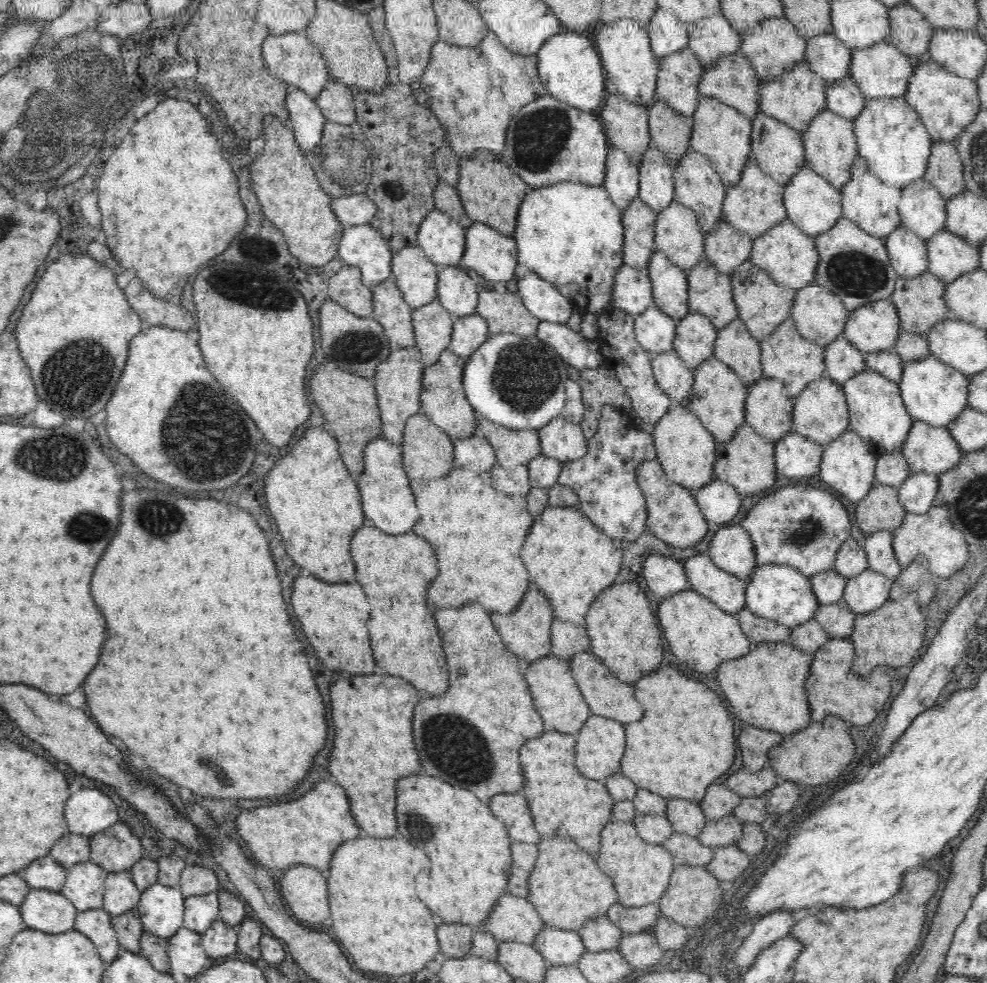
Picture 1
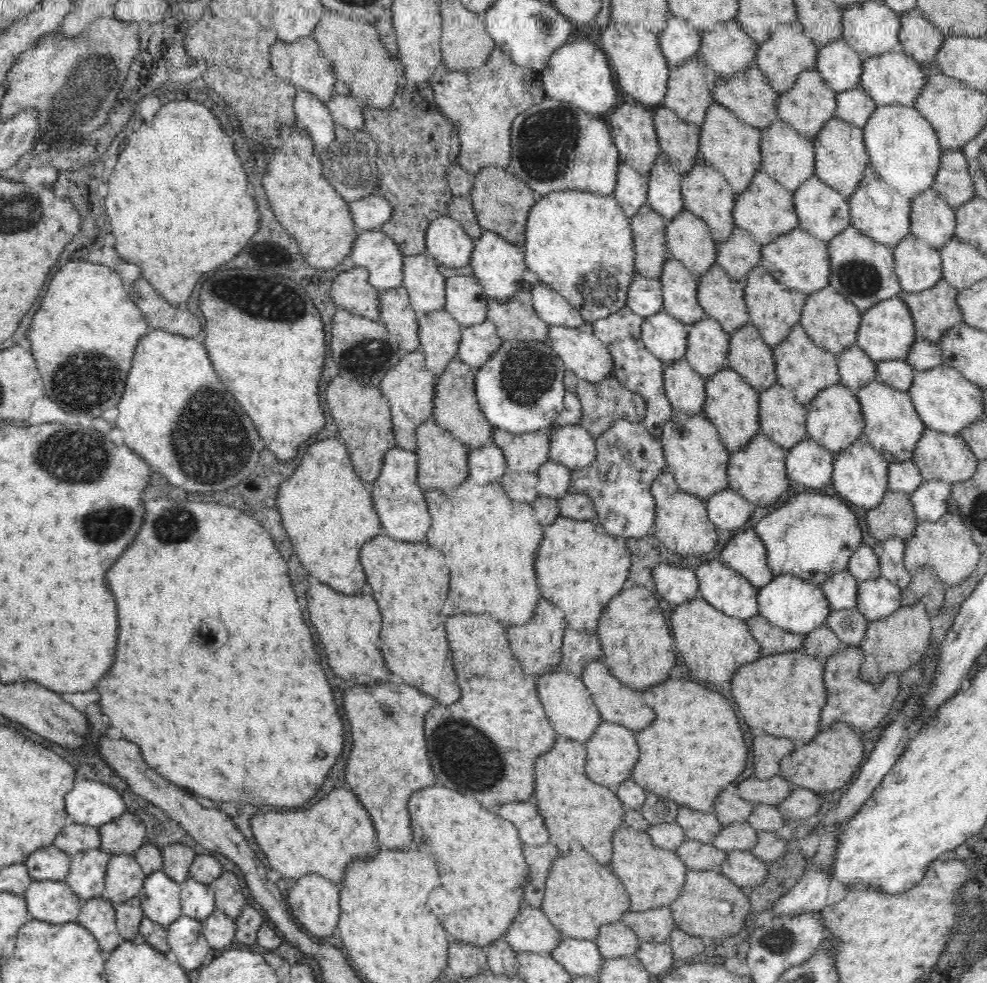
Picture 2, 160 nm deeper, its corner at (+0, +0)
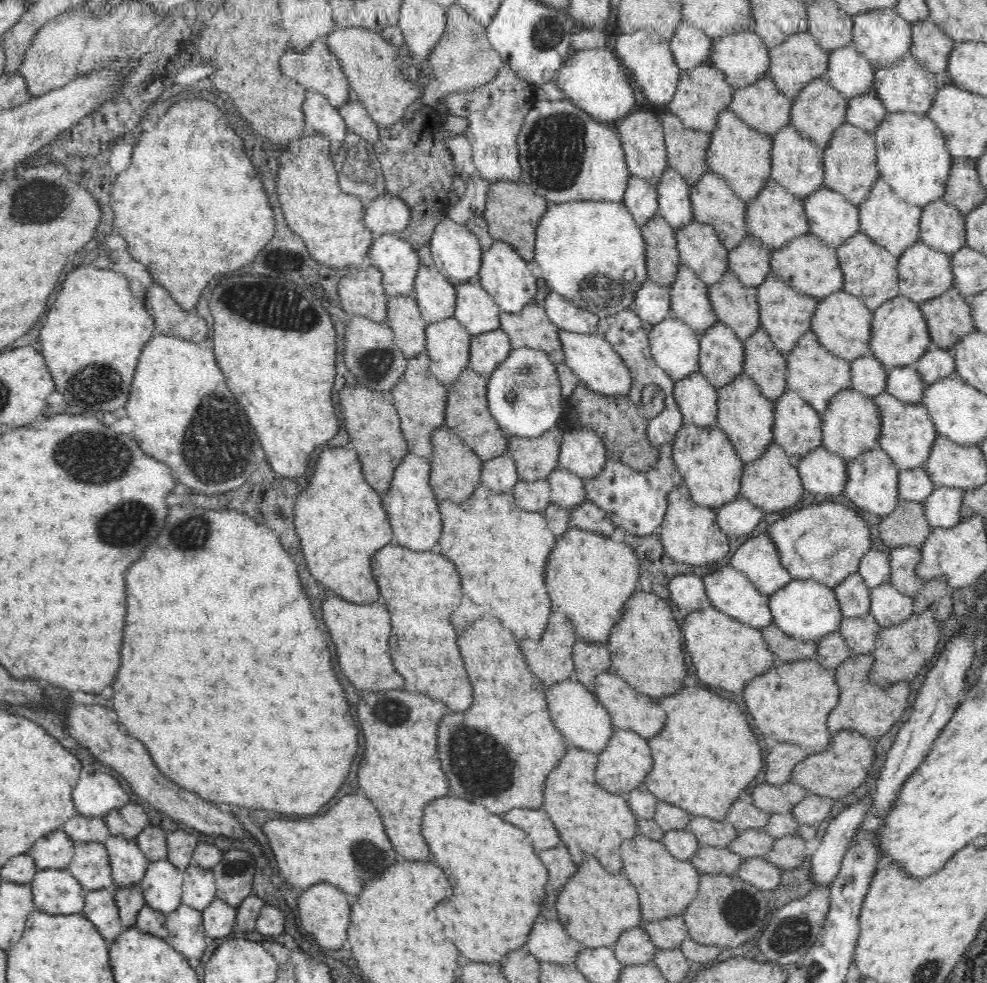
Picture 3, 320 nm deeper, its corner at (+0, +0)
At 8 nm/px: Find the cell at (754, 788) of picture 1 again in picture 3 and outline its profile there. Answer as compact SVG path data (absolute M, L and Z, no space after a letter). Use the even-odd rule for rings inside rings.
M764 782L755 787L752 798L753 804L767 814L786 814L798 804L808 792L794 782L782 785L769 785Z

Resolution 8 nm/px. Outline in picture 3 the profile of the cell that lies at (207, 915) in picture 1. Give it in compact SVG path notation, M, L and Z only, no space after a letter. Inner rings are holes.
M191 863L184 870L181 901L186 906L203 911L215 899L216 891L213 869Z

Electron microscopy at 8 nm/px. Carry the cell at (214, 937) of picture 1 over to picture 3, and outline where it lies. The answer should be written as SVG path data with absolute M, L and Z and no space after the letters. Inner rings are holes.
M215 897L203 910L203 925L206 936L212 939L229 936L234 930L236 912L236 908L221 898Z

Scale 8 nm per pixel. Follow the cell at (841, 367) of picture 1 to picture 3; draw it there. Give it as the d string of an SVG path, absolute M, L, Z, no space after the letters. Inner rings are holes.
M872 354L864 355L850 362L851 388L874 398L886 391L887 371Z

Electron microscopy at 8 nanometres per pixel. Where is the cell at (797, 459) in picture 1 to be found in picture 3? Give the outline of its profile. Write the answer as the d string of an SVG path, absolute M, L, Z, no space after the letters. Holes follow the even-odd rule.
M823 446L795 461L804 489L812 494L843 497L848 482L848 466L838 455Z

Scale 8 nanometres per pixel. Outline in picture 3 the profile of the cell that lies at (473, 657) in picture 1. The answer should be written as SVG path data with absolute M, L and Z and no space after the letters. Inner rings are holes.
M480 620L460 634L458 644L464 652L462 658L474 688L474 704L464 714L462 711L448 712L437 728L438 752L450 790L452 794L482 805L488 812L499 816L512 809L538 810L544 802L544 778L548 776L548 770L559 765L560 759L567 753L568 743L549 715L546 685L528 668L518 639L504 626L490 622L484 626Z

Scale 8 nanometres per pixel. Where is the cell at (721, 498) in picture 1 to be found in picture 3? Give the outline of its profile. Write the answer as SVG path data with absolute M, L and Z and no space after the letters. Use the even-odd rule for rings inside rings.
M746 498L716 508L717 522L728 537L746 536L763 520L763 512Z

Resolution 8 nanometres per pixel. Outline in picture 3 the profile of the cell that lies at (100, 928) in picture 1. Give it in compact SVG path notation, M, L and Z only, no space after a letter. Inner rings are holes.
M110 889L85 891L82 913L109 944L119 938L124 930L115 896Z

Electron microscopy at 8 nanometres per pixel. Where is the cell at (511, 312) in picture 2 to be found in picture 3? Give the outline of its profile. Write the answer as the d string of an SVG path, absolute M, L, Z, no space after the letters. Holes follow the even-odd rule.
M532 302L519 313L501 312L499 319L501 329L509 336L514 349L530 347L544 351L548 356L554 352L563 352L560 329L549 320L542 305Z

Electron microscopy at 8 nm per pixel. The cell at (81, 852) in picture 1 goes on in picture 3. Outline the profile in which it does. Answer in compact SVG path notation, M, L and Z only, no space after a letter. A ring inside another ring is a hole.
M77 814L61 825L63 831L76 843L102 842L111 835L104 816L84 817Z

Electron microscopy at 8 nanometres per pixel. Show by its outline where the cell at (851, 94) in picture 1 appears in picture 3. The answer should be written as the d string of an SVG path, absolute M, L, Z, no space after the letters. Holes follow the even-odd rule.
M874 93L848 99L847 123L867 130L869 133L874 133L886 116L888 116L888 111Z

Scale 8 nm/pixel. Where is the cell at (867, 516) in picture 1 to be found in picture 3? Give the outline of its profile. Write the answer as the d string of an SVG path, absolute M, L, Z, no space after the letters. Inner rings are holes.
M903 500L892 514L881 519L879 533L889 547L916 547L920 549L932 528L925 518L923 503Z

